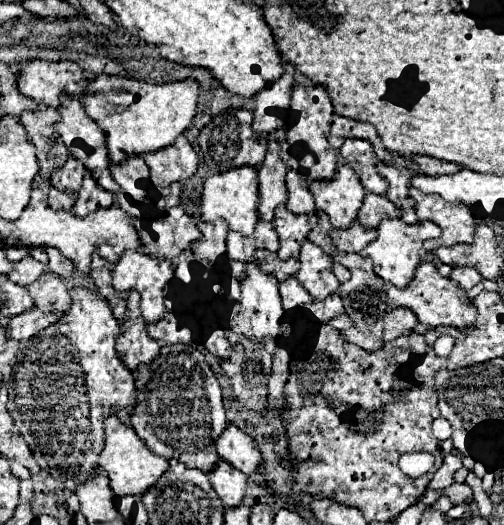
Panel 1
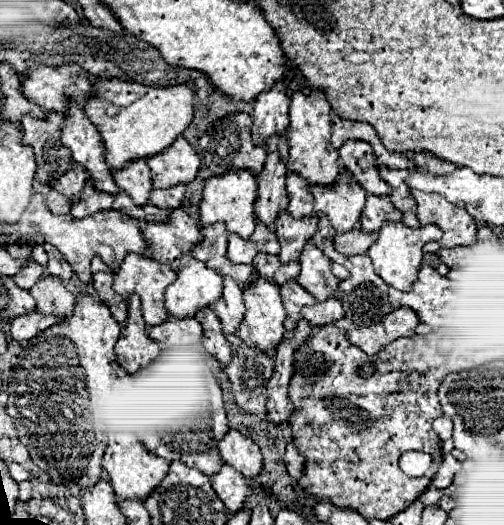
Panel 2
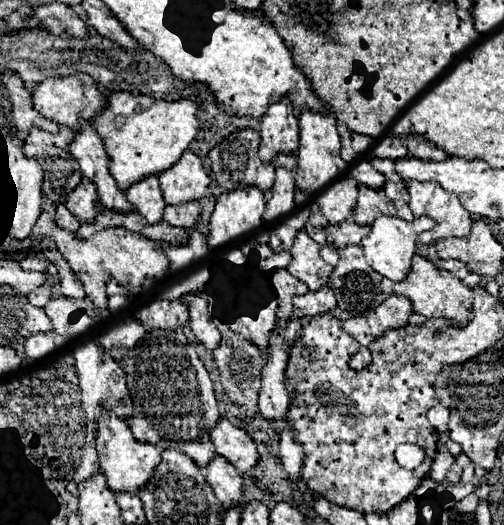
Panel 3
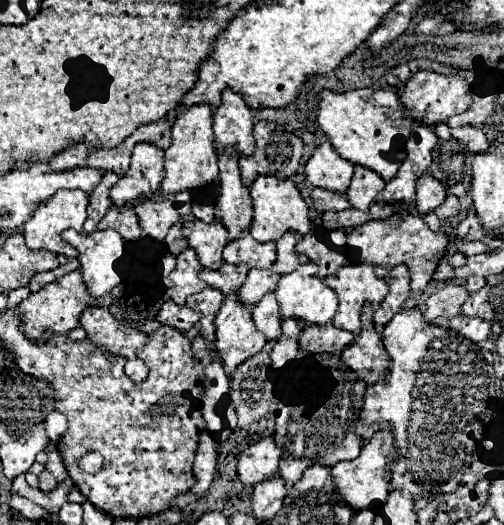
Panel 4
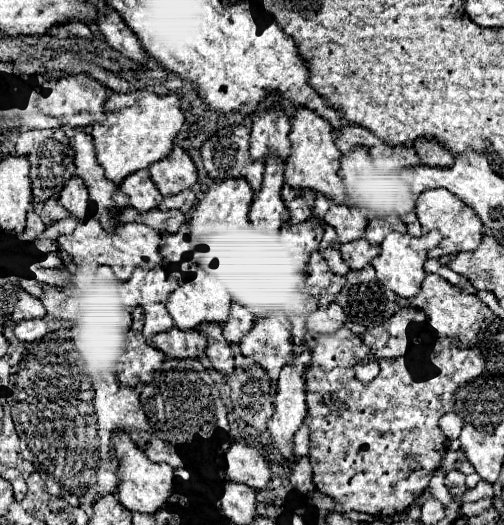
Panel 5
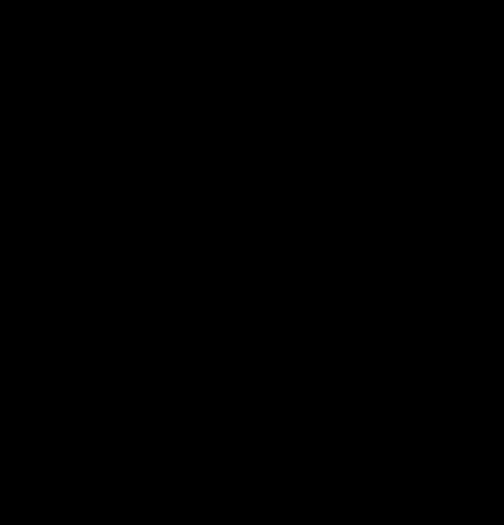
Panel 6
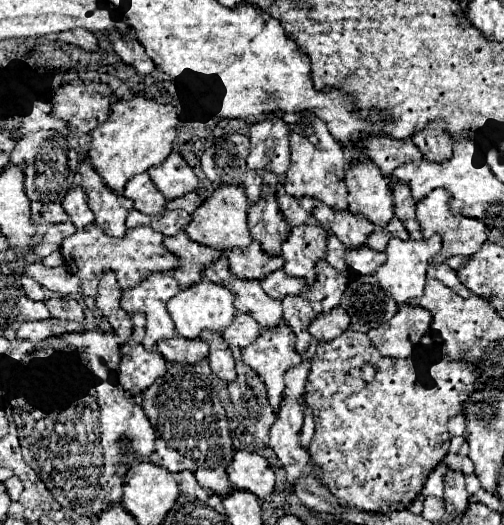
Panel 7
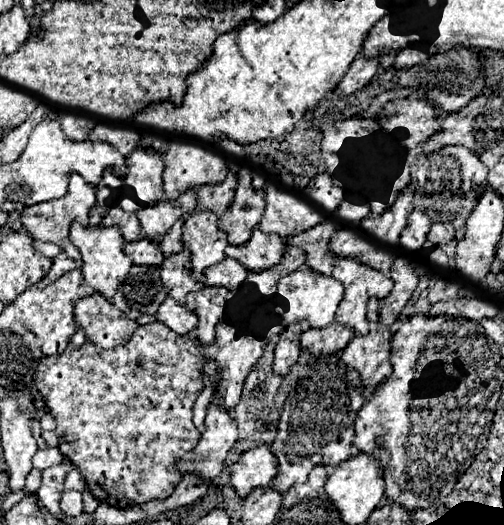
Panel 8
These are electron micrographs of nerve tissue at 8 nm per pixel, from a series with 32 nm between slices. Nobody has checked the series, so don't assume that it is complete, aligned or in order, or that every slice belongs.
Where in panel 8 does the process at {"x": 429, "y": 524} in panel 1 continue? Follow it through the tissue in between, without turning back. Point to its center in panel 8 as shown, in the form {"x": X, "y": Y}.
{"x": 70, "y": 503}

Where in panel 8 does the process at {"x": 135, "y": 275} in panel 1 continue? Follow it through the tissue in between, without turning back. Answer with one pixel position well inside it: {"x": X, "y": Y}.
{"x": 361, "y": 283}

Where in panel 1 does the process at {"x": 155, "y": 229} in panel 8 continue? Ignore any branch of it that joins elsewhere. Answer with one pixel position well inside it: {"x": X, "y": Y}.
{"x": 340, "y": 198}

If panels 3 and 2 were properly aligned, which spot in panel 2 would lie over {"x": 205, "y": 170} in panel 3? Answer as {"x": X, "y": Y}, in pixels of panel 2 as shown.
{"x": 196, "y": 157}

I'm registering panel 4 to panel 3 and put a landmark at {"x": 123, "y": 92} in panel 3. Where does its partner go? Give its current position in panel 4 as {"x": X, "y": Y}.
{"x": 386, "y": 83}

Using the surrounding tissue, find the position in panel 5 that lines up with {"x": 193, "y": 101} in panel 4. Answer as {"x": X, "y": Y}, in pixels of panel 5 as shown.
{"x": 310, "y": 101}

